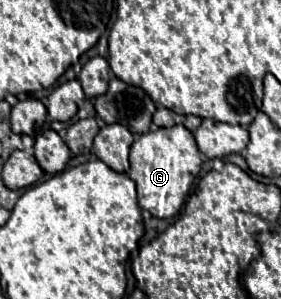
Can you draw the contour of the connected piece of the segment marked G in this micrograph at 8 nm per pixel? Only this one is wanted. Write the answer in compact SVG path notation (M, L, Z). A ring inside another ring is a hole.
M174 125L170 129L152 129L140 137L130 147L130 171L128 177L136 183L138 203L142 209L150 211L154 217L166 219L178 215L184 199L200 173L202 159L194 135L184 125Z

